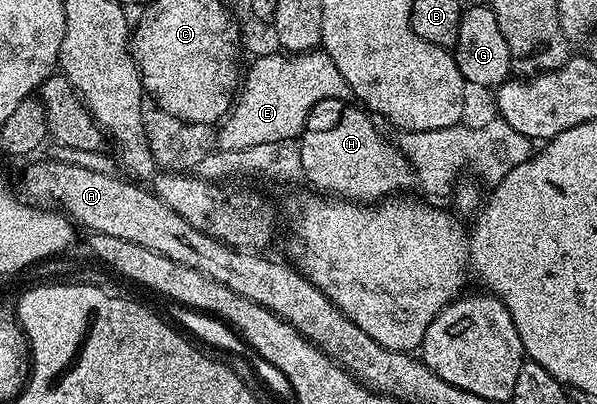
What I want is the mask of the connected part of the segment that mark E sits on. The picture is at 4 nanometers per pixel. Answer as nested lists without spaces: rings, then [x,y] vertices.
[[[325,50],[293,54],[277,51],[267,56],[253,57],[249,63],[250,69],[247,72],[245,69],[236,103],[225,121],[226,132],[219,131],[216,136],[216,148],[220,151],[248,150],[264,142],[301,137],[307,127],[306,119],[317,104],[325,100],[351,99],[344,74],[336,70],[336,62],[332,62]]]

